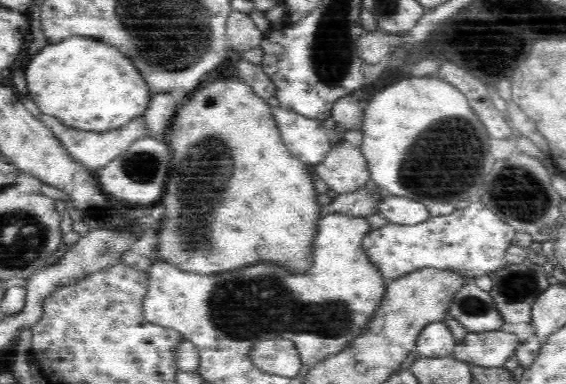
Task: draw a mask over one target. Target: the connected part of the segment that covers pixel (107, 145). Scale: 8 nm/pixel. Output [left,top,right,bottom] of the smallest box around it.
[56,115,152,172]

